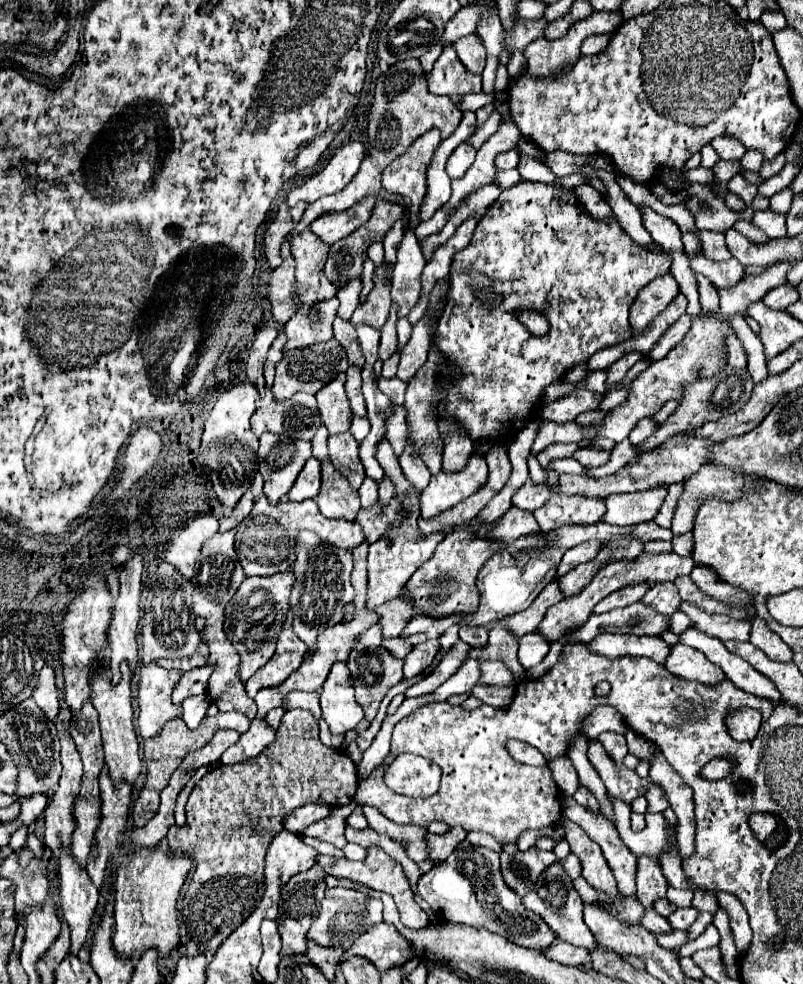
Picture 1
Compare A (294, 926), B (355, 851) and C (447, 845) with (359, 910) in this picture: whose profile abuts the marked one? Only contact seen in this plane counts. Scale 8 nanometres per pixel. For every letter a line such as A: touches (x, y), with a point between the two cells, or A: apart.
A: touches (316, 916)
B: apart
C: apart

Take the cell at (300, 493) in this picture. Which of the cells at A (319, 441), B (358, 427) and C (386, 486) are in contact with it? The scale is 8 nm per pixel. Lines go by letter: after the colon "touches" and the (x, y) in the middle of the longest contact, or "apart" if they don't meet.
A: touches (316, 458)
B: apart
C: apart

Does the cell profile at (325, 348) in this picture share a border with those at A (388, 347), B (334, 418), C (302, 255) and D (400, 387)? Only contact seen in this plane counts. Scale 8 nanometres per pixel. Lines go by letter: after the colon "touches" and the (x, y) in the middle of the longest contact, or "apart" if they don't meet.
A: apart
B: touches (328, 383)
C: apart
D: apart

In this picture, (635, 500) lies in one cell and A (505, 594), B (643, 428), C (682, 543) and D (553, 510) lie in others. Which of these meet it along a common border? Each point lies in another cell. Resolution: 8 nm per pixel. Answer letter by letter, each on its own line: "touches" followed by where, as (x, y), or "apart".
A: touches (625, 526)
B: apart
C: apart
D: touches (605, 509)

